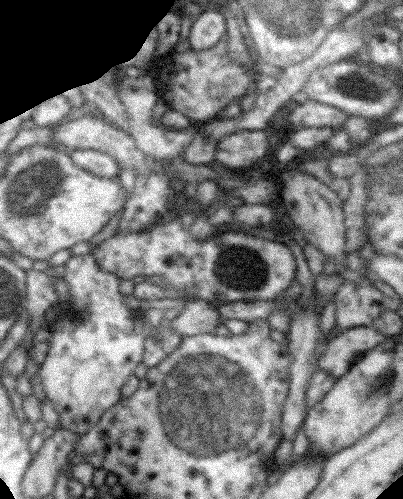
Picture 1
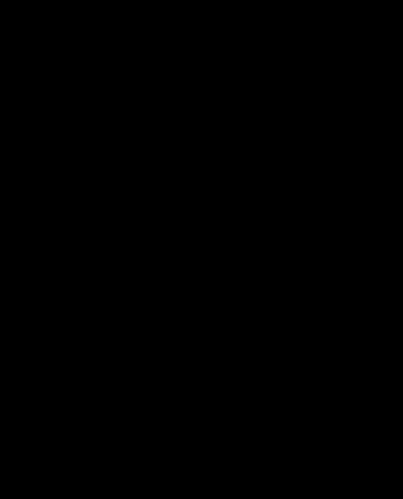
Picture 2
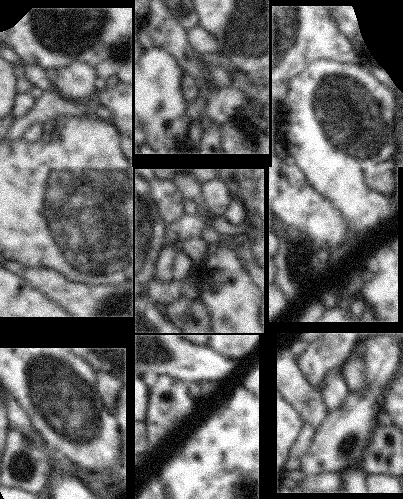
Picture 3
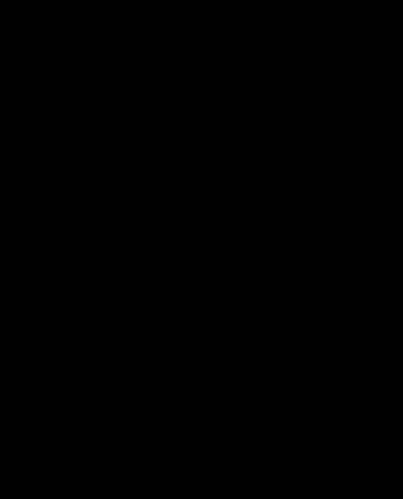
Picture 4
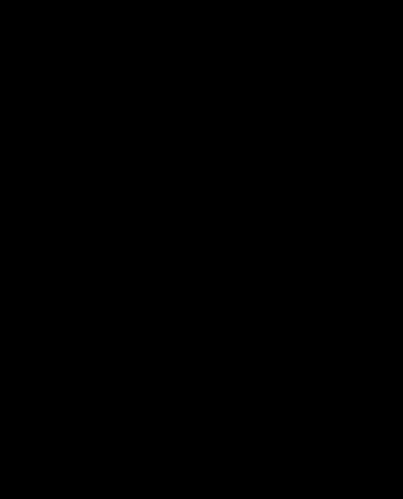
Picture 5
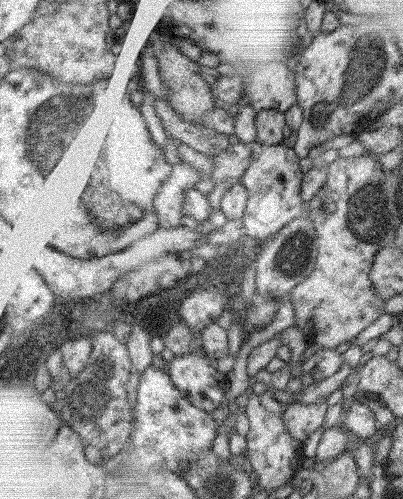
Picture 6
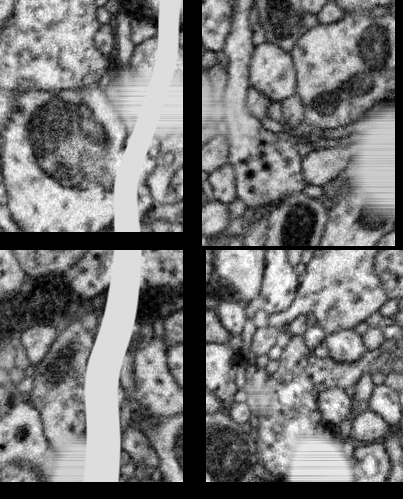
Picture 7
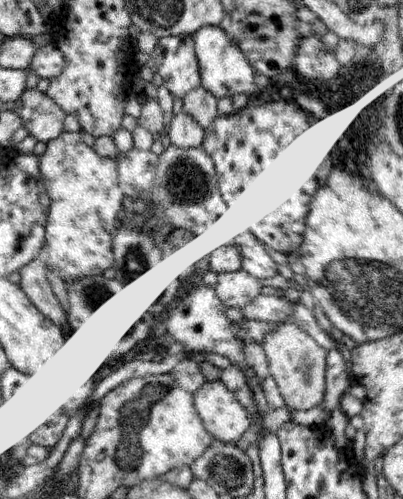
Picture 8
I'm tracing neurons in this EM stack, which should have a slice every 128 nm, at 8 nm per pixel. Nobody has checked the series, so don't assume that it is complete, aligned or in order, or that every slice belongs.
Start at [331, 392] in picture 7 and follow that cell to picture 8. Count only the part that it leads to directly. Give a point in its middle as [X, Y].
[47, 62]

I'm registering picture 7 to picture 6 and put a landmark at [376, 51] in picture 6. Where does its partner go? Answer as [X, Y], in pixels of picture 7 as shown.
[385, 40]

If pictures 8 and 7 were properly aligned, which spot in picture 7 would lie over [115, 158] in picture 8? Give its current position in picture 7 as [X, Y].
[297, 313]

